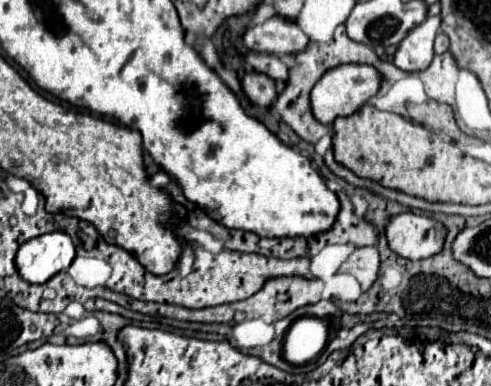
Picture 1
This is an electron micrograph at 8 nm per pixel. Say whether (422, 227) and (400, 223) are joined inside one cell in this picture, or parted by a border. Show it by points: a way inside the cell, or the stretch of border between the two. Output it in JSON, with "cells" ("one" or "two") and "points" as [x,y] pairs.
{"cells":"one","points":[[418,232]]}

